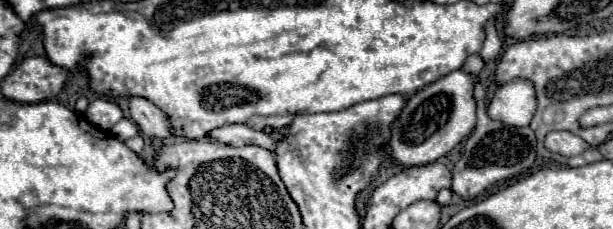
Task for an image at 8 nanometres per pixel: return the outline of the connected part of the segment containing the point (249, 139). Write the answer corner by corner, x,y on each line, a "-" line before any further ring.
226,125
226,127
218,127
214,131
208,133
210,139
224,143
224,145
232,145
232,147
242,147
242,145
258,145
264,149
274,151
276,149
276,141
264,133
264,131
256,131
250,129
246,125

